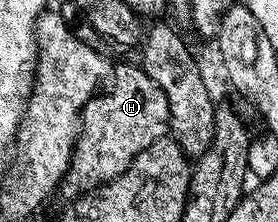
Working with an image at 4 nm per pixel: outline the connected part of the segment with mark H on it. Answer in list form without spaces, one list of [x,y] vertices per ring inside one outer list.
[[[115,64],[104,88],[82,109],[78,142],[74,144],[74,154],[70,157],[60,193],[66,199],[73,199],[116,179],[134,162],[136,155],[144,151],[144,147],[152,147],[156,139],[169,133],[169,105],[164,91],[142,70],[141,64]]]

